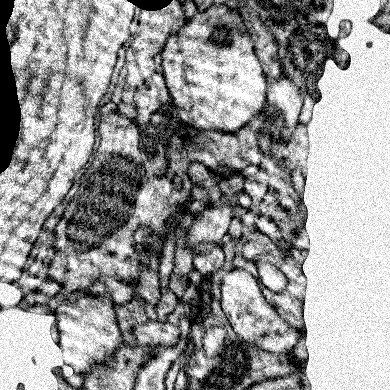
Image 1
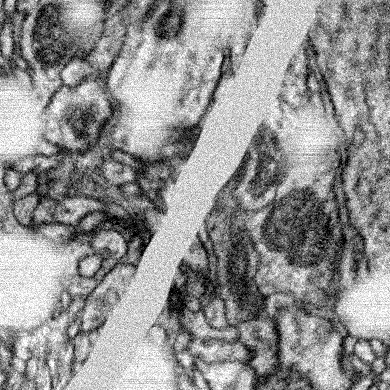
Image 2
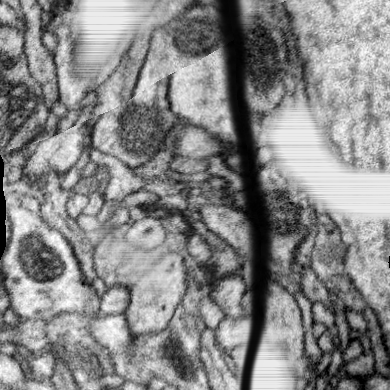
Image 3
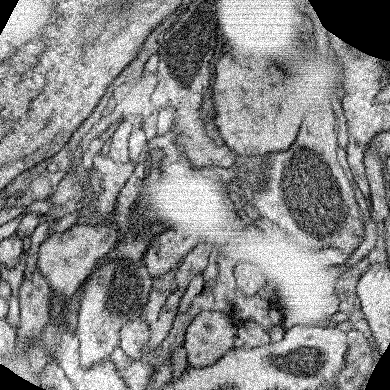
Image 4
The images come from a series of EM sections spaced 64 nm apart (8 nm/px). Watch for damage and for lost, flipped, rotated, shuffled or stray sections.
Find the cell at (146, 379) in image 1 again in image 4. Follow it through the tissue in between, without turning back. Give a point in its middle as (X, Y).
(117, 294)

